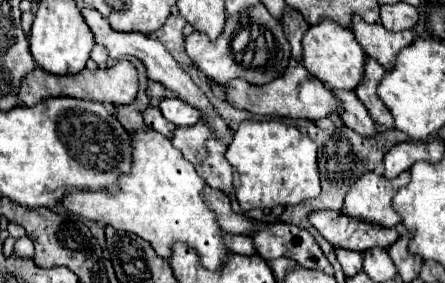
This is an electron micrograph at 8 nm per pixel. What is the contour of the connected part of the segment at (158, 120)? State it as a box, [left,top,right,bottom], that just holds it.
[144,106,174,138]

